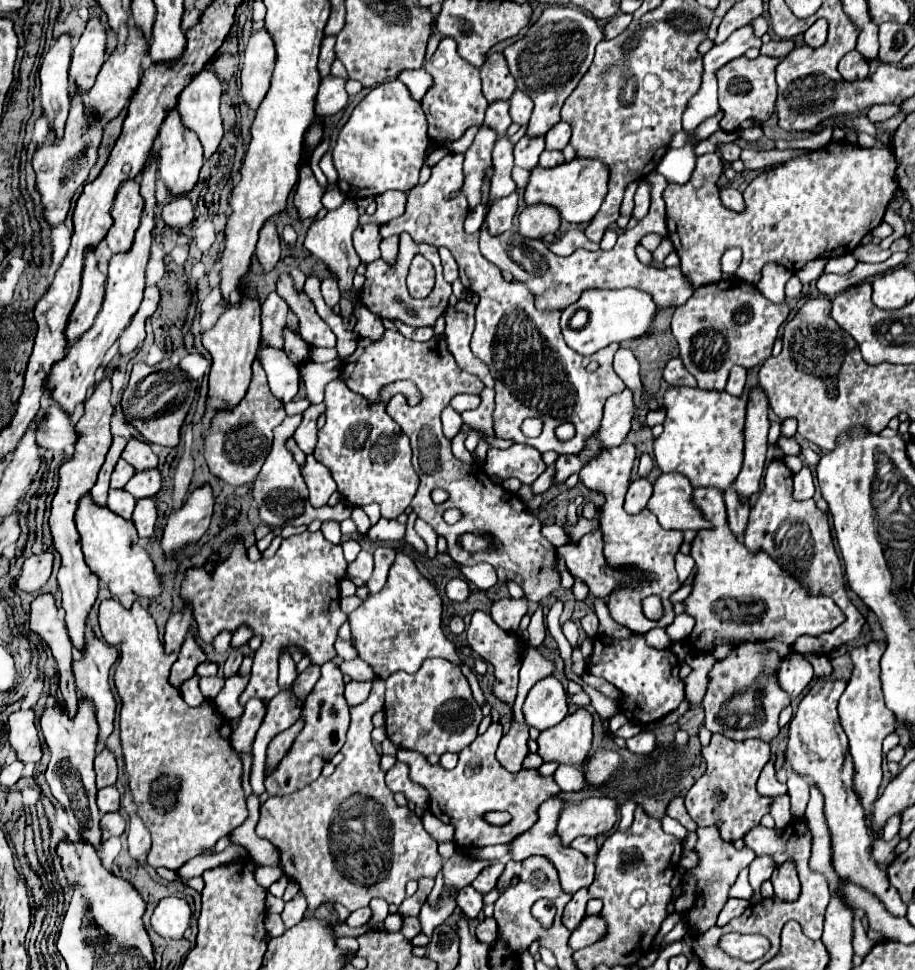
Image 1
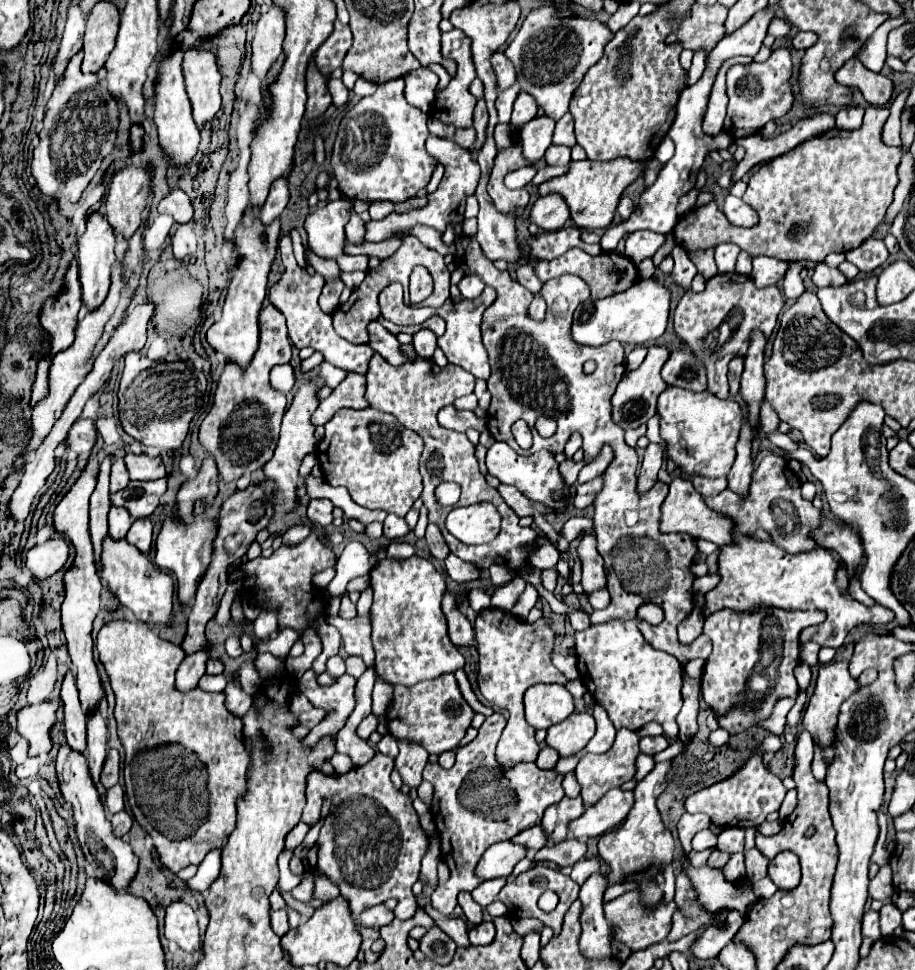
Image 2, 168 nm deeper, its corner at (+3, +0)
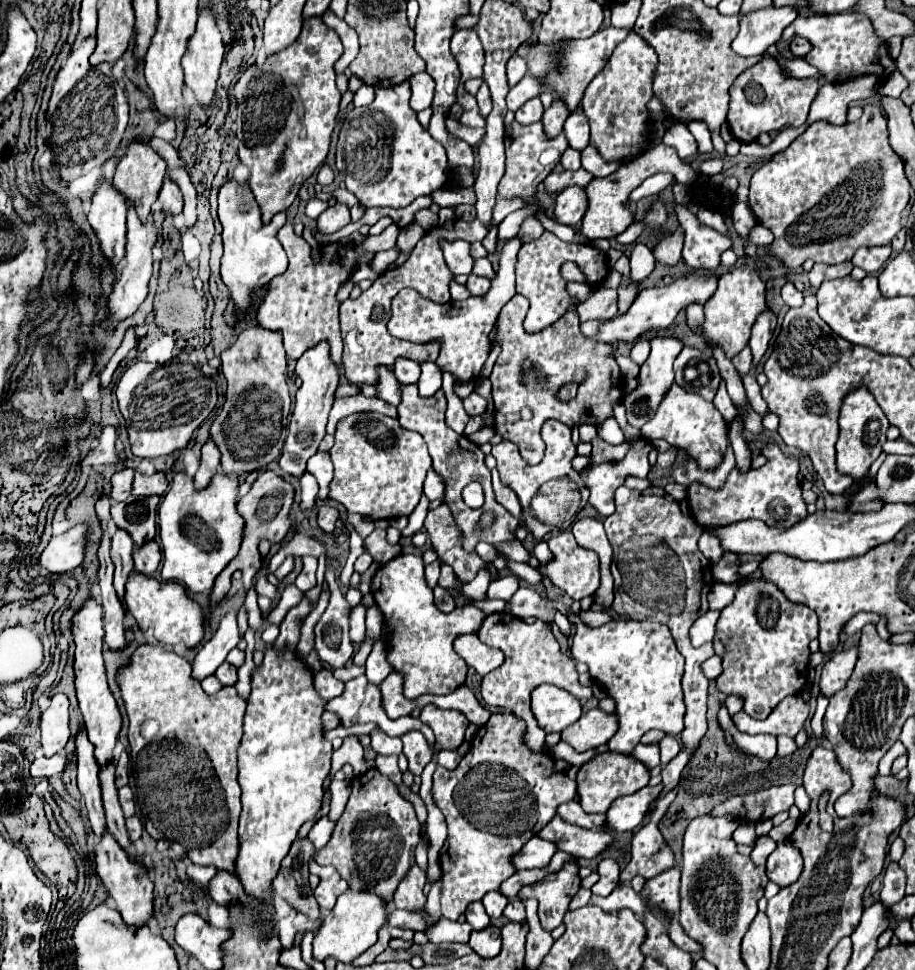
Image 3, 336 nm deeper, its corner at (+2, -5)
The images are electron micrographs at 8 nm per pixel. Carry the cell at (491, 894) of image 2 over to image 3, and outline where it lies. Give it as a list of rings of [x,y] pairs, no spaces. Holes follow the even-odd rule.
[[[489,891],[489,893],[485,893],[485,897],[481,901],[485,905],[487,915],[491,919],[497,919],[497,917],[501,917],[501,913],[503,913],[503,909],[505,909],[509,899],[503,893],[499,893],[499,891]]]

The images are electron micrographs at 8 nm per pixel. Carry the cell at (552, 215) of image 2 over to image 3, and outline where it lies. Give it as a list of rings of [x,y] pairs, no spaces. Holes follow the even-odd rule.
[[[567,187],[557,195],[553,219],[561,225],[579,225],[585,215],[585,191],[581,187]]]

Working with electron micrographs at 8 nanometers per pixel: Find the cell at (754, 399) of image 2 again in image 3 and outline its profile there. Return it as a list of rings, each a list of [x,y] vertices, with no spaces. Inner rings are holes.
[[[773,311],[761,313],[761,317],[755,321],[753,331],[751,331],[751,339],[749,339],[749,347],[751,347],[751,353],[753,353],[753,367],[755,367],[755,365],[761,361],[761,357],[765,355],[775,325],[777,325],[777,317],[775,317]]]

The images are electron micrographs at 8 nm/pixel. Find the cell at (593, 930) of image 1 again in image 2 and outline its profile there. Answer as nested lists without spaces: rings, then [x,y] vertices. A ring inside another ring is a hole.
[[[630,890],[630,892],[618,896],[616,900],[606,902],[604,910],[606,910],[606,918],[608,918],[610,926],[616,928],[616,938],[634,950],[642,950],[642,948],[648,948],[650,944],[662,942],[668,936],[668,932],[672,928],[672,914],[678,911],[678,907],[672,900],[670,904],[660,902],[656,906],[656,912],[644,912],[644,908],[640,908],[640,892]]]

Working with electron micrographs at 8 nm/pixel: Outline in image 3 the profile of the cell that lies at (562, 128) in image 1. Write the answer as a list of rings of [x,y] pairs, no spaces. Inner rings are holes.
[[[573,111],[567,117],[563,125],[563,135],[571,149],[583,151],[589,145],[589,123],[585,121],[585,115],[581,111]]]

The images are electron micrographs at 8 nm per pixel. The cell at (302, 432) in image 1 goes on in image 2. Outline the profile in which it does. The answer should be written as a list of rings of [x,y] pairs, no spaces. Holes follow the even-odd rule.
[[[348,374],[348,378],[334,388],[334,392],[320,402],[312,416],[312,424],[320,426],[326,424],[340,408],[368,408],[368,400],[364,400],[364,376]]]

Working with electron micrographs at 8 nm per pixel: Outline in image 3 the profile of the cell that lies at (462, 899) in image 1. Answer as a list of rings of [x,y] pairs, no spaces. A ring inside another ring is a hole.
[[[473,901],[473,903],[467,907],[465,917],[467,917],[467,923],[469,923],[473,929],[485,929],[485,927],[489,925],[489,915],[485,913],[481,901]]]

